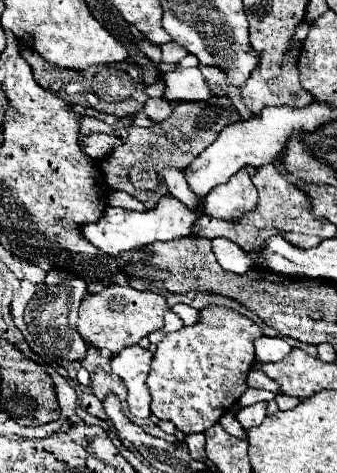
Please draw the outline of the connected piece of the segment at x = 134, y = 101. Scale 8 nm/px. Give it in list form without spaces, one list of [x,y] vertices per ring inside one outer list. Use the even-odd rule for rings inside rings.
[[[21,45],[21,57],[29,63],[35,81],[55,93],[61,95],[69,105],[81,105],[81,107],[91,107],[101,113],[109,113],[115,117],[129,117],[137,111],[143,109],[145,101],[149,99],[145,95],[145,83],[143,83],[143,71],[137,63],[133,61],[121,61],[121,63],[111,63],[111,65],[93,65],[91,69],[85,71],[75,71],[75,69],[55,69],[55,65],[47,65],[39,53],[27,49]]]

